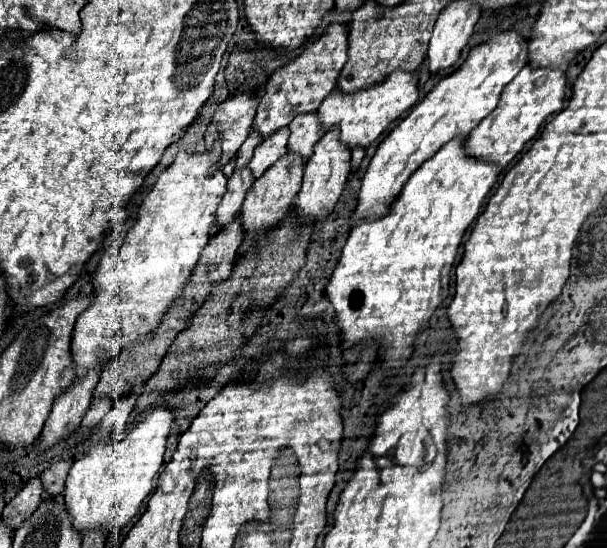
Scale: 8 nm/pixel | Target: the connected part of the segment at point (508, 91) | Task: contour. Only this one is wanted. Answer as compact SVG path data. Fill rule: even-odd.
M529 65L523 67L523 71L505 87L501 93L501 103L497 105L497 111L493 115L487 115L475 131L465 139L463 149L469 157L497 163L499 169L505 169L523 149L525 143L531 141L539 127L555 113L563 109L565 101L565 71L553 71L553 69L531 69Z

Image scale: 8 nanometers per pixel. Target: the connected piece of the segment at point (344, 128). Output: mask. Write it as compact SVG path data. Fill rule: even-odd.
M395 71L391 73L381 85L353 93L353 95L343 95L341 91L333 91L319 107L321 115L321 129L339 129L339 139L345 143L347 149L363 147L367 149L393 121L397 121L405 111L409 111L419 99L419 89L417 89L417 75L415 73L403 73Z

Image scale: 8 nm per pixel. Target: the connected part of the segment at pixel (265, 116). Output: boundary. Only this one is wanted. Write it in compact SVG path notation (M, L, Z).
M333 23L323 37L307 43L299 57L277 69L265 85L265 95L257 107L253 123L253 129L261 133L261 141L271 137L281 127L287 127L291 119L295 119L299 113L317 111L321 99L325 99L325 95L329 95L337 87L337 77L345 61L347 61L347 27Z

